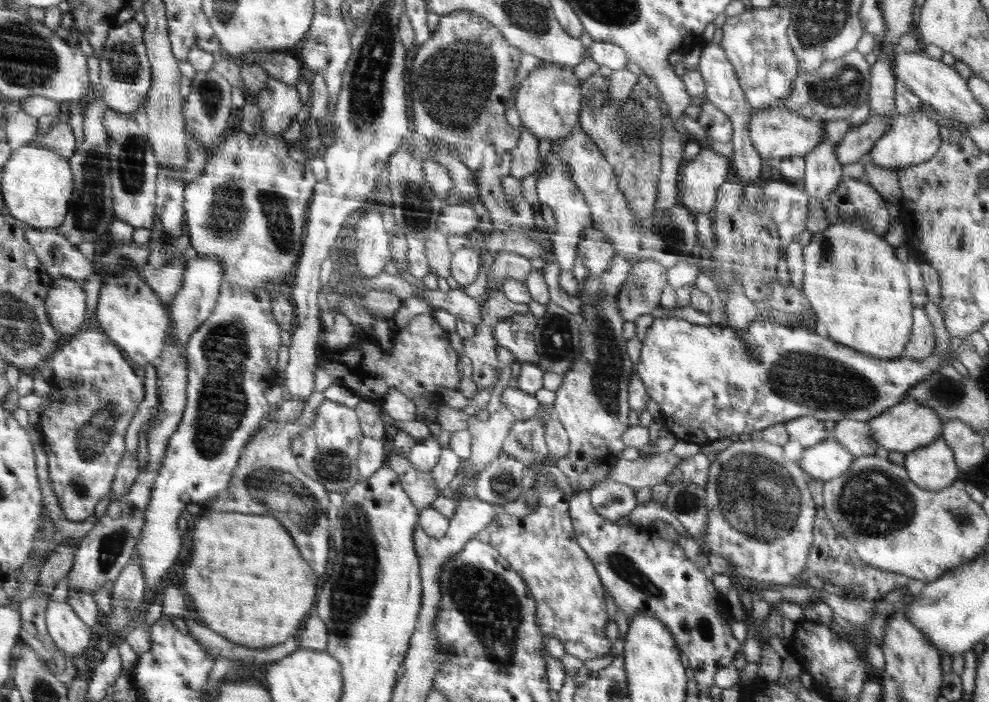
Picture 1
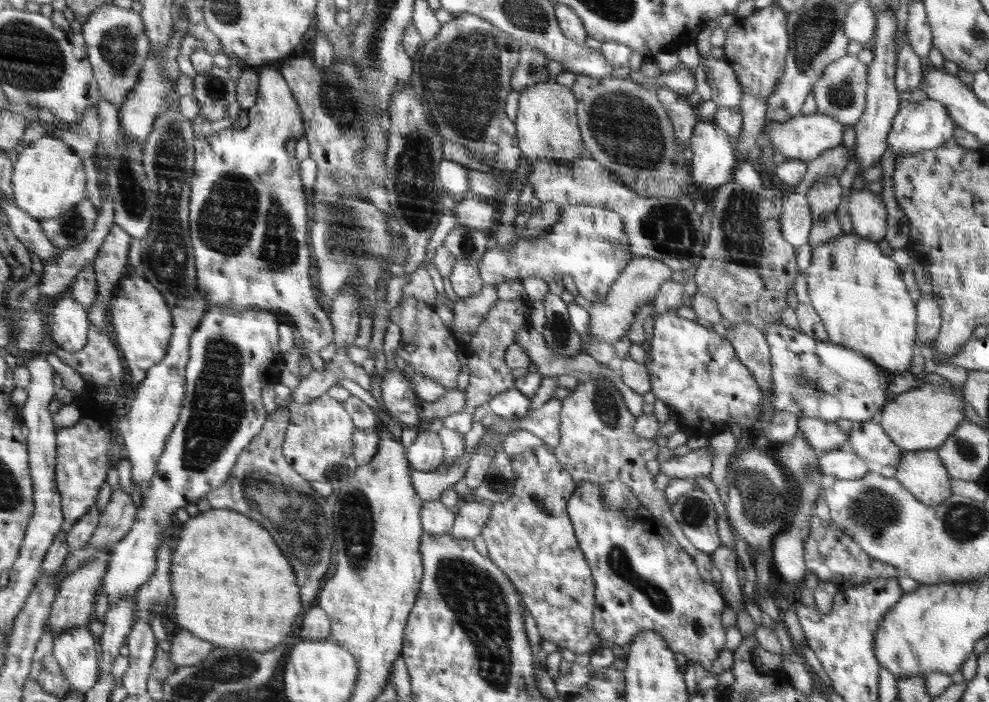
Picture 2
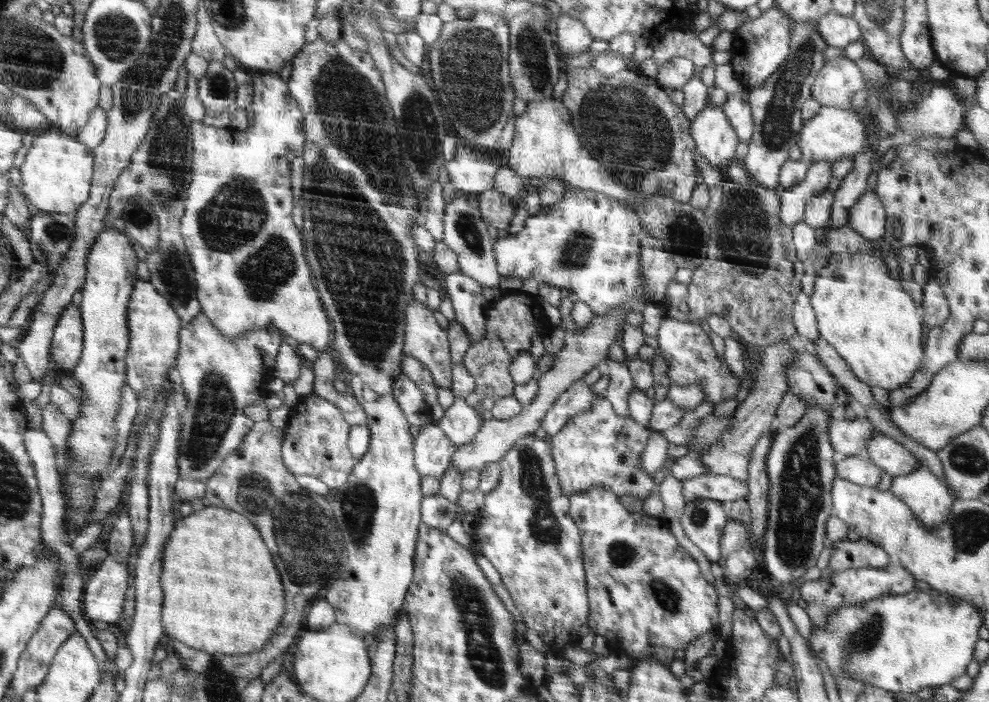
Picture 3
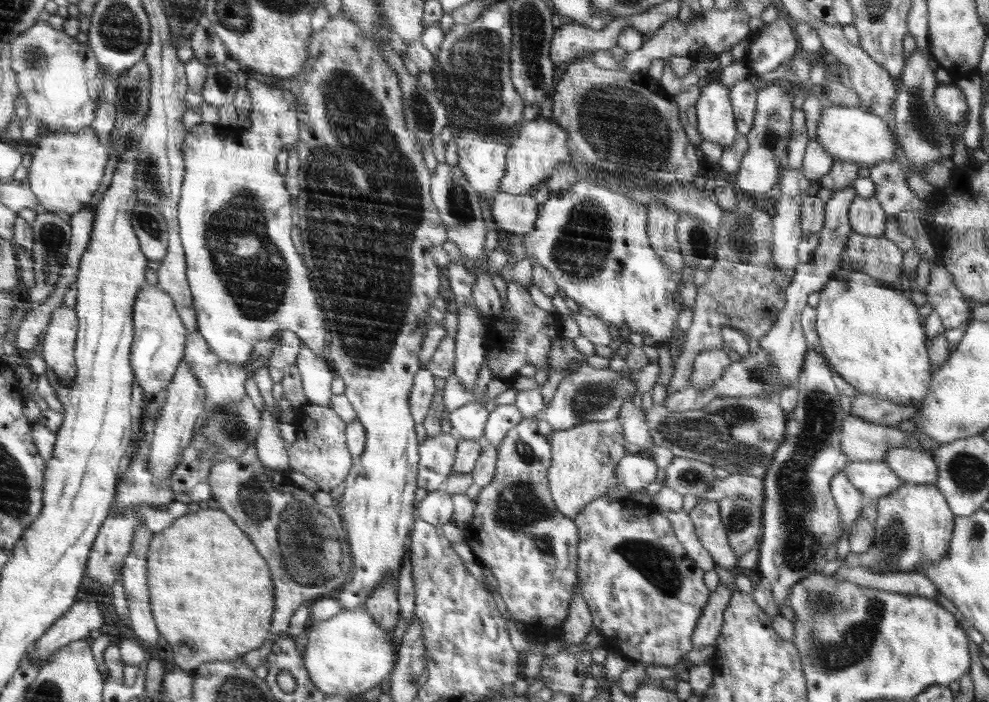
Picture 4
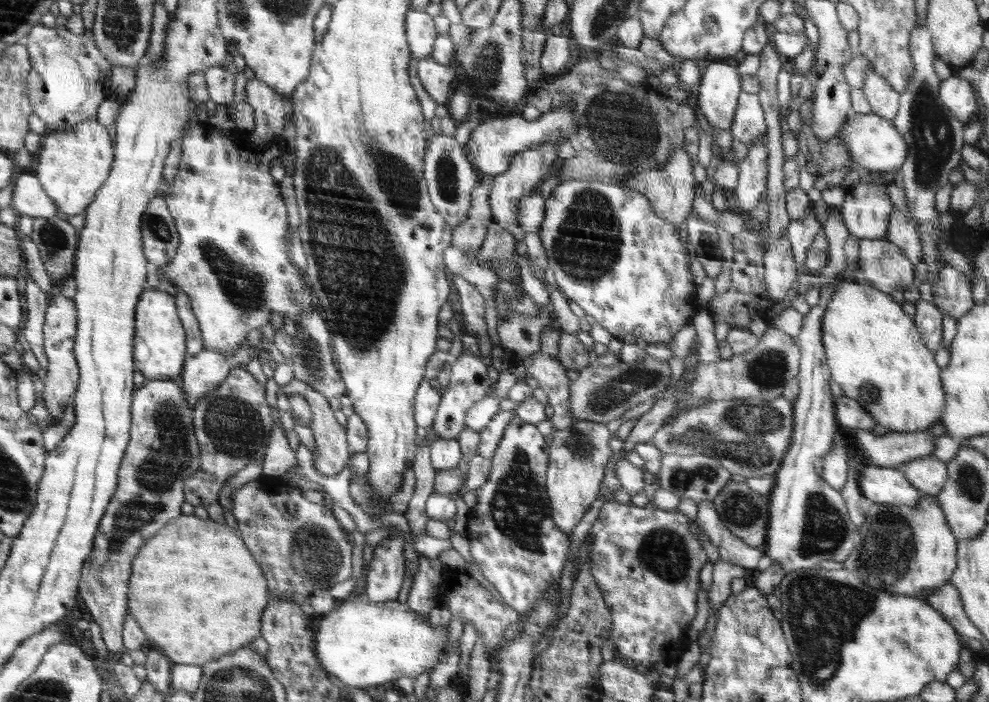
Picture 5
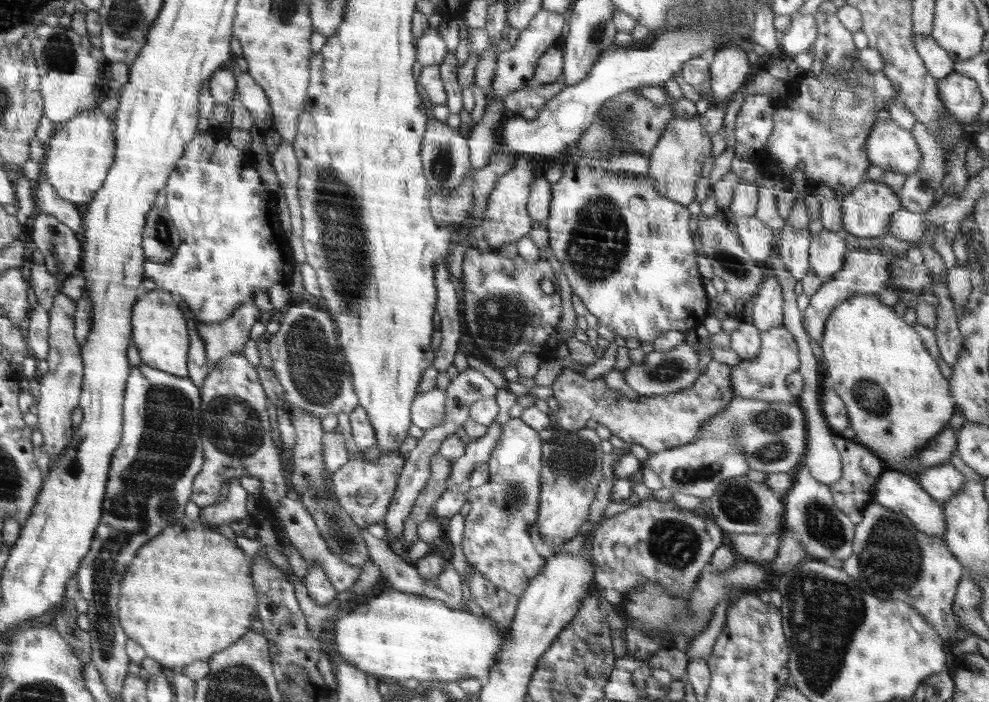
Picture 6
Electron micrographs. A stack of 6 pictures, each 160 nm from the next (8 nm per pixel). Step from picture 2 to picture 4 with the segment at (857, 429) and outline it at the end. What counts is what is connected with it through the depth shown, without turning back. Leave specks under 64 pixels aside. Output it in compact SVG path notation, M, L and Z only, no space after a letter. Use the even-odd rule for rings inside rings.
M907 447L892 448L886 453L884 462L904 482L935 484L938 467L930 452L914 451Z

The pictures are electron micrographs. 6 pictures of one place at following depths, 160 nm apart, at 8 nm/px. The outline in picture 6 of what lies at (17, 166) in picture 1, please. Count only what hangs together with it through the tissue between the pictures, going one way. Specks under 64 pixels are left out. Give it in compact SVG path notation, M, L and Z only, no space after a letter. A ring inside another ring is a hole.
M100 108L86 110L63 126L56 127L46 149L43 160L46 180L58 196L78 206L92 201L108 178L109 169L116 160L116 131Z

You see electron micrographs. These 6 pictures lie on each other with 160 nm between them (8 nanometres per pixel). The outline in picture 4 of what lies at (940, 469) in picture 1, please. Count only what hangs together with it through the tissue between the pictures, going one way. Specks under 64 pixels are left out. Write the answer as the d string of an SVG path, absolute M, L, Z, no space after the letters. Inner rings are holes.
M904 482L898 490L882 496L876 506L873 545L862 554L848 553L845 558L825 564L824 574L832 575L845 566L865 566L873 572L920 571L923 562L938 562L950 546L955 514L935 484Z

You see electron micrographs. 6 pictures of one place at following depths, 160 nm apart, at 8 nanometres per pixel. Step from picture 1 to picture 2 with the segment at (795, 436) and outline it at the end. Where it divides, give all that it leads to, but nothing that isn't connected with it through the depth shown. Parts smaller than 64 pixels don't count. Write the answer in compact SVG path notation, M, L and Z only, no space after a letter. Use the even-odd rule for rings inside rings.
M802 417L799 419L800 436L806 438L808 446L818 452L843 449L847 447L848 433L842 431L836 421L821 418Z

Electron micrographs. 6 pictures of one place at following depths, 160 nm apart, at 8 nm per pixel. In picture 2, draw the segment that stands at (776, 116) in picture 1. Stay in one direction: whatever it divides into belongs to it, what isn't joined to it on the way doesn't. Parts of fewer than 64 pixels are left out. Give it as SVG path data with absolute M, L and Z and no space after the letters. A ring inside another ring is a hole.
M826 114L799 115L790 117L786 122L765 122L762 138L768 139L776 151L788 159L800 159L805 162L818 158L830 148L843 144L845 124Z

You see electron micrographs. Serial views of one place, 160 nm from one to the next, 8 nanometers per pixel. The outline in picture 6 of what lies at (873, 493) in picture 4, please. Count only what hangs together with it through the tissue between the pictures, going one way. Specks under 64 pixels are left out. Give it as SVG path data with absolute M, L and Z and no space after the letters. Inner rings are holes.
M889 468L884 469L877 482L874 502L875 500L890 511L905 514L920 532L930 536L945 536L946 521L945 514L942 512L943 504L933 499L918 484L918 481L909 477L906 473Z

